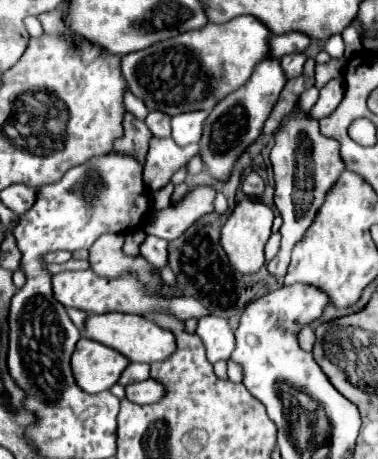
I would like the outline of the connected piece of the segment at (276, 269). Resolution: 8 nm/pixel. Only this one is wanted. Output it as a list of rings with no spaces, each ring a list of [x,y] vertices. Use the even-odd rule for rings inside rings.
[[[300,105],[296,107],[280,121],[278,131],[274,133],[274,147],[270,151],[270,161],[274,169],[274,181],[276,181],[276,193],[274,201],[282,215],[282,227],[280,227],[280,251],[276,257],[268,263],[269,272],[275,277],[284,277],[290,263],[290,251],[304,237],[308,225],[312,225],[320,205],[324,203],[324,197],[328,189],[334,185],[338,175],[344,169],[344,163],[340,161],[340,143],[336,139],[328,139],[318,131],[318,121],[310,119],[308,113],[300,111]],[[300,159],[312,159],[314,161],[314,173],[300,177]]]

